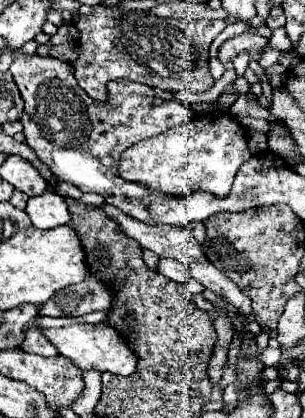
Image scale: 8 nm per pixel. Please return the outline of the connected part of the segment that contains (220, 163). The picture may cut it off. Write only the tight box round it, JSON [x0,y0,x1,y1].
[118,116,252,198]

